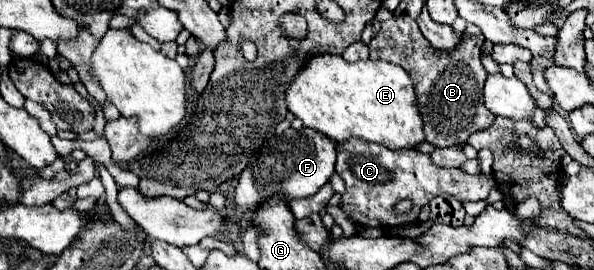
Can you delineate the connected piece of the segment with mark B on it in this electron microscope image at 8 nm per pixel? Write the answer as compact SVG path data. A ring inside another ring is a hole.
M418 24L416 32L378 32L368 44L370 60L394 62L410 72L416 82L426 140L438 148L454 146L456 142L464 144L472 132L484 130L492 124L492 112L482 104L482 88L488 76L480 62L484 36L476 24L468 24L464 32L466 34L462 36L462 44L456 48L456 52L450 54L432 48L430 42L422 36Z

